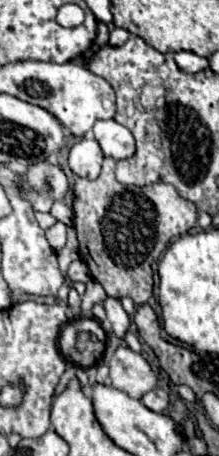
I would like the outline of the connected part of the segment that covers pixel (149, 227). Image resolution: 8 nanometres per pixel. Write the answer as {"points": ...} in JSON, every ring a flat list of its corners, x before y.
{"points":[[104,158,102,172,96,180,86,180,86,178,76,178,74,182,74,228,78,234,80,242,80,258,86,262,92,278,102,284,108,296,114,298,124,298,130,296,136,306,146,304,152,296,154,288,154,272,152,264,160,258,162,250,168,246,168,242,174,236,186,234,190,228,196,226,198,220,198,210,192,202,184,200,172,184,148,184,148,186,124,186,114,178,114,166,116,162,112,158]]}

